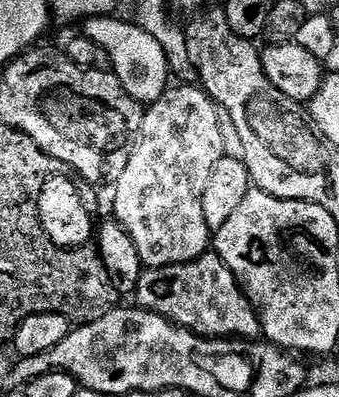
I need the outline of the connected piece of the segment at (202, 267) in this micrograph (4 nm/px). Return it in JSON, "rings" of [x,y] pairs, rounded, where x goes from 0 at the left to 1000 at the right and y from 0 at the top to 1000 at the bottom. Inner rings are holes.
{"rings":[[[628,632],[552,662],[431,675],[404,715],[398,756],[437,788],[466,788],[513,819],[534,819],[596,849],[758,854],[776,839],[770,801],[726,748],[720,725],[670,662],[658,662],[658,652]]]}

